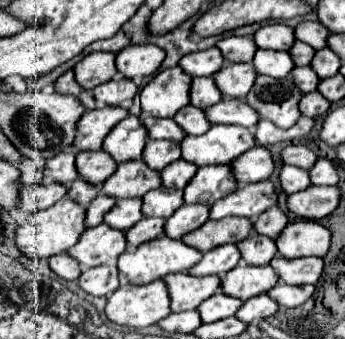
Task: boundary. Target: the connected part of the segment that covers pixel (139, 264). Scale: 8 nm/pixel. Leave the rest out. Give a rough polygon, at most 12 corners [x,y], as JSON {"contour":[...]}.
{"contour":[[169,236],[119,256],[131,284],[187,272],[203,254]]}

